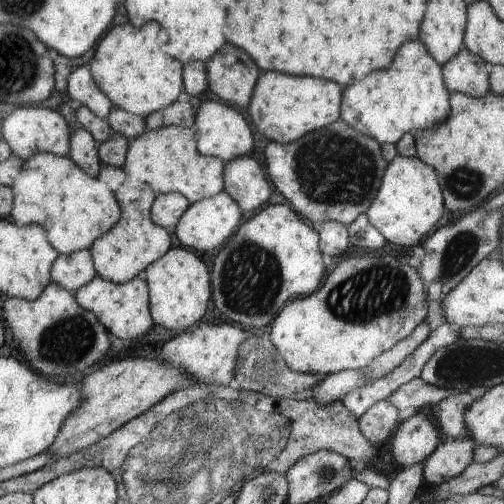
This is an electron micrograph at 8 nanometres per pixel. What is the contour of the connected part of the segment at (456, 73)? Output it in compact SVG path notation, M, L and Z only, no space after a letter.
M464 48L441 65L446 88L451 92L469 94L474 98L489 91L489 76L493 65Z

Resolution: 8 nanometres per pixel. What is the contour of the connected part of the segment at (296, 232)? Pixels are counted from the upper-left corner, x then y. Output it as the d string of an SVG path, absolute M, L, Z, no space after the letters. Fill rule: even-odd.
M272 204L262 208L250 219L240 223L236 232L221 246L222 250L212 260L212 300L214 306L230 320L246 328L260 328L268 326L275 320L275 316L282 310L282 306L298 297L308 296L316 292L324 280L324 254L340 256L344 254L349 243L347 225L338 221L325 222L320 229L320 246L318 246L318 232L314 232L298 214L292 212L286 204Z

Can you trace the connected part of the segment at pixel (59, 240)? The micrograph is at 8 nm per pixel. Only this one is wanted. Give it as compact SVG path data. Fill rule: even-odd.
M36 153L23 161L23 168L11 186L13 207L9 218L18 226L40 225L47 233L51 245L59 254L72 254L90 245L107 233L121 217L119 202L104 180L90 178L80 170L70 157L61 157L52 153Z

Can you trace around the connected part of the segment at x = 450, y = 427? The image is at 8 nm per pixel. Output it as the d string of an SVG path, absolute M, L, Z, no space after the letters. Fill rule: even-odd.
M455 392L454 395L438 401L432 408L434 410L434 422L441 427L446 436L455 439L459 436L468 436L463 419L465 410L475 401L468 392Z

